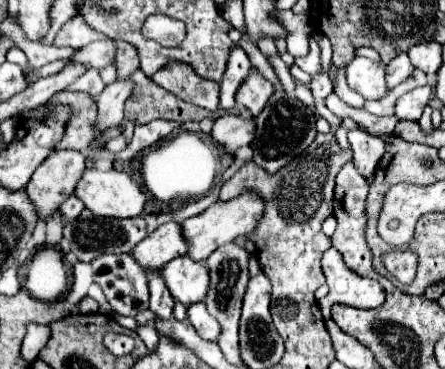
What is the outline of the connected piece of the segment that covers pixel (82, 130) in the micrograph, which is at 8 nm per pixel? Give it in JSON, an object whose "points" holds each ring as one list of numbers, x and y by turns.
{"points":[[60,91,56,93,48,103,52,105,66,105,70,107,70,117,66,121,64,135,56,149,76,149,84,151,98,135,92,133,92,125,96,121,96,103,88,93,72,93,72,91]]}

